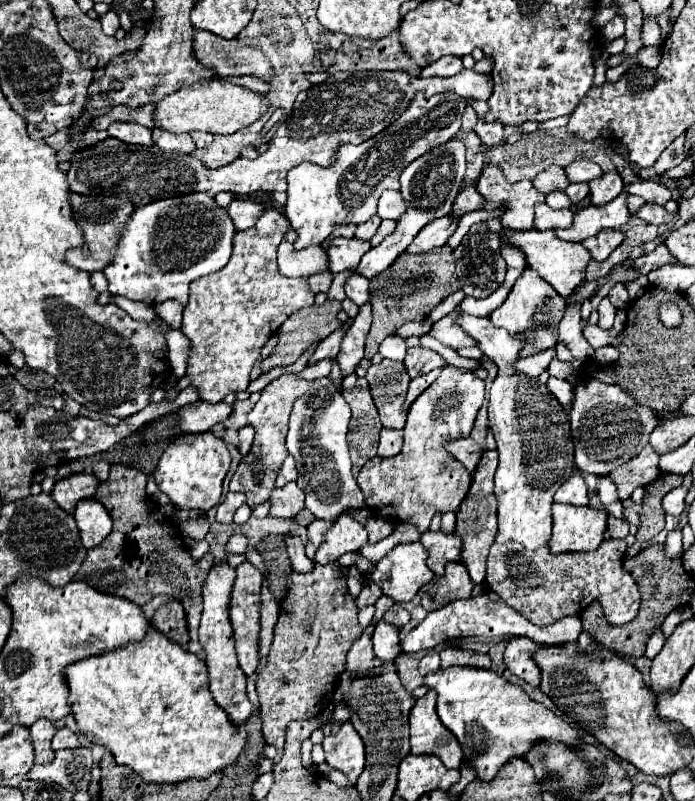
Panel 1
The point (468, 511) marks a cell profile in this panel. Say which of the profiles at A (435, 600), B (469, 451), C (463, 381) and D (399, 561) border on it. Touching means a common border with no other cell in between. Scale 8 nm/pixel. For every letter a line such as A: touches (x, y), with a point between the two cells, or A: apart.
A: touches (467, 572)
B: touches (479, 462)
C: touches (465, 494)
D: apart

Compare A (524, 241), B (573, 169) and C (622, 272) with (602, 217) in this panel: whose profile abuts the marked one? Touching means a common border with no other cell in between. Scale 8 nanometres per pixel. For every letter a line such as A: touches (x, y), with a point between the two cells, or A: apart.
A: touches (566, 239)
B: apart
C: apart

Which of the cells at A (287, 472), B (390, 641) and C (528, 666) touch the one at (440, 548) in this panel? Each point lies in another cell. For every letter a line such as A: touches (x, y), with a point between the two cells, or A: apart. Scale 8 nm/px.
A: apart
B: apart
C: apart

